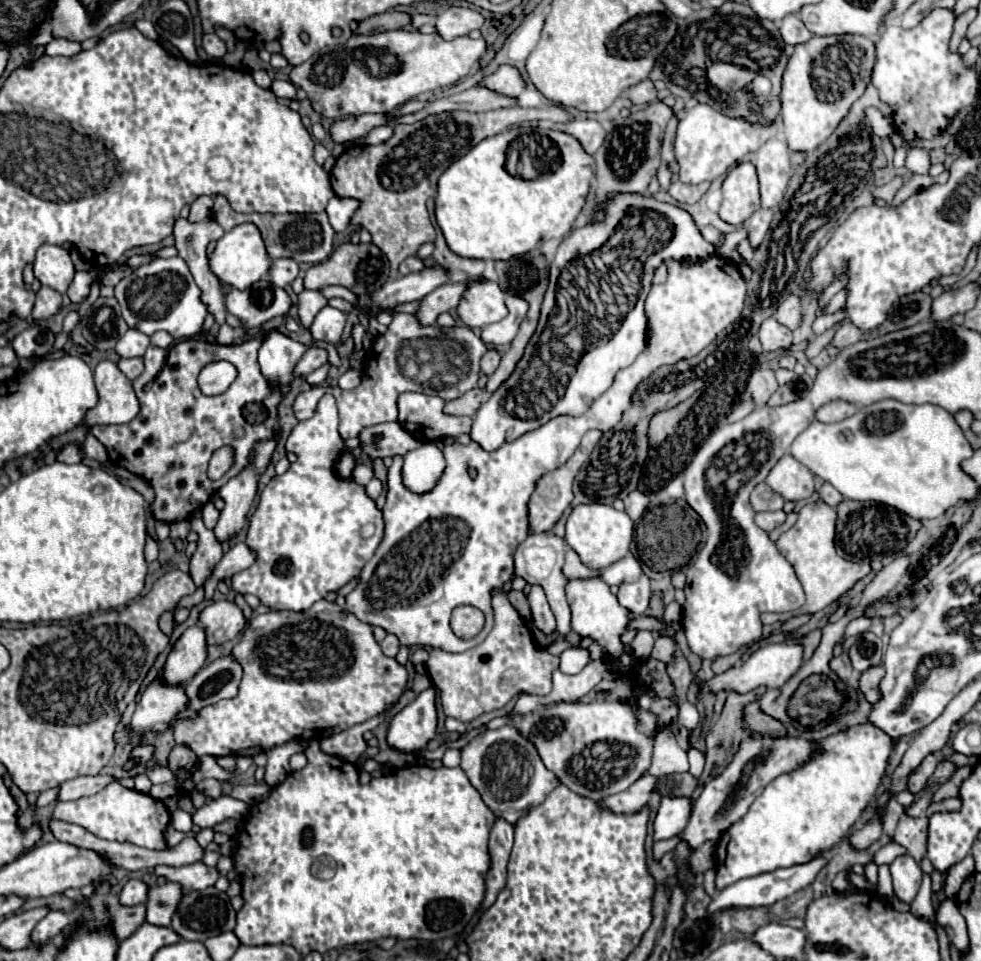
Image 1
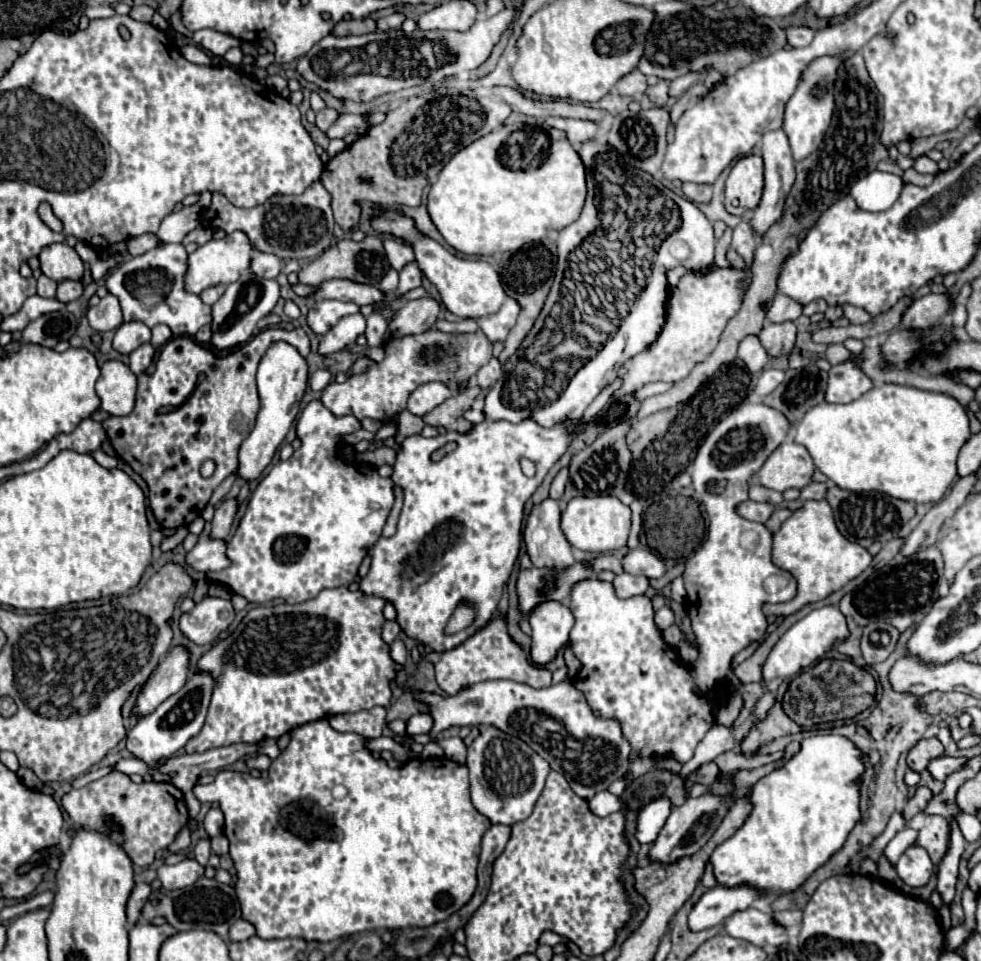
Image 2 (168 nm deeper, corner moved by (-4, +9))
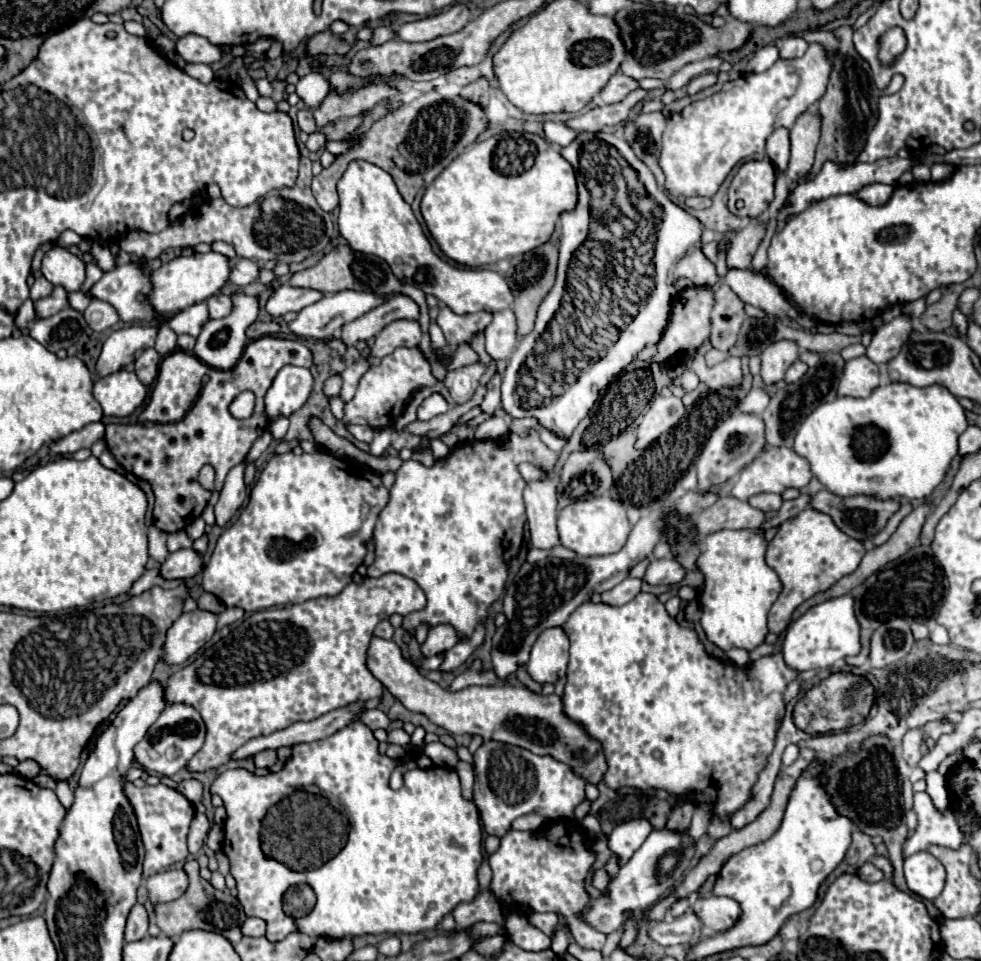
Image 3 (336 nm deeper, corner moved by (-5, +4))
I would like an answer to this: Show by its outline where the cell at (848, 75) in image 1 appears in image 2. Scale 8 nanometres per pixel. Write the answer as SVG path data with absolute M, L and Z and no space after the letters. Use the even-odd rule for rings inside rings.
M843 53L843 55L823 55L823 57L813 59L807 65L807 69L803 71L801 81L799 81L795 93L787 101L783 131L789 137L789 143L791 143L795 161L801 161L807 155L811 155L819 147L819 143L823 141L825 131L827 131L827 127L829 127L829 123L833 119L833 111L835 111L835 93L833 93L831 85L837 79L839 65L843 65L847 57L849 55Z

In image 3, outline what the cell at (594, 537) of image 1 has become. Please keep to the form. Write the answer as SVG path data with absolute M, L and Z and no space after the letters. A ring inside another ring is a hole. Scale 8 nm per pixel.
M606 496L570 504L558 514L560 544L568 550L574 550L580 556L608 556L620 552L620 548L626 544L630 530L632 526L626 518L624 506L618 500Z

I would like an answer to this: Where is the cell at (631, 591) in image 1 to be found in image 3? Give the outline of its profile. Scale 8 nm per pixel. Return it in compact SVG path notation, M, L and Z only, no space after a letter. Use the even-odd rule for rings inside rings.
M626 578L616 588L610 588L608 592L604 592L602 602L610 604L610 606L624 606L640 592L640 584L642 584L642 580L638 580L638 578Z

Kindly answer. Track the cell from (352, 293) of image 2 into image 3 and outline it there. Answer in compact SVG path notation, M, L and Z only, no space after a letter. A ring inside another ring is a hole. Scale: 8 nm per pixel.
M280 284L278 288L272 290L268 302L266 302L266 312L270 316L282 316L290 310L300 312L300 308L314 304L316 300L320 300L322 292L310 290L310 288L294 288L288 284Z

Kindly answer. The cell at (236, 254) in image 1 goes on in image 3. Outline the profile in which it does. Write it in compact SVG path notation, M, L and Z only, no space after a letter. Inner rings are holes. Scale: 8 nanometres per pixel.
M210 252L210 254L190 254L190 256L178 256L160 268L156 268L150 274L150 294L148 294L148 304L158 312L158 314L170 314L170 312L180 312L196 302L208 300L214 296L226 282L228 282L228 258Z

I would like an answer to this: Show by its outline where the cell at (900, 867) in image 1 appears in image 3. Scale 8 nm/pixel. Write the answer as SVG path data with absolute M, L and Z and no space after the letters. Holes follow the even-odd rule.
M918 852L904 860L904 876L914 894L924 900L934 900L944 888L946 870L930 852Z

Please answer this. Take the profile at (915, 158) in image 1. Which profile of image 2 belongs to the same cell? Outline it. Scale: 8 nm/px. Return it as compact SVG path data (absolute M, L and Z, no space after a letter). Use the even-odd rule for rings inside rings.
M921 155L917 161L915 161L915 171L919 171L919 173L939 173L939 167L937 167L937 163L933 161L933 159L929 159L929 157L925 157L925 155Z

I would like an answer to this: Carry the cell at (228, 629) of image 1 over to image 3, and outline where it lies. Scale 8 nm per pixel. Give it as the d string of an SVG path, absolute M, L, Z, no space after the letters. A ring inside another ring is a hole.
M206 610L184 612L166 632L162 646L162 660L166 664L184 664L198 652L216 630L216 614Z

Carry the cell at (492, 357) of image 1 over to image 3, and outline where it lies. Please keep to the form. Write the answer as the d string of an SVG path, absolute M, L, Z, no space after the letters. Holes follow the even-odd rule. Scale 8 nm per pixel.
M496 374L486 388L488 388L488 394L486 394L484 402L480 404L480 408L482 408L482 412L492 416L496 410L502 408L502 404L500 404L500 374Z

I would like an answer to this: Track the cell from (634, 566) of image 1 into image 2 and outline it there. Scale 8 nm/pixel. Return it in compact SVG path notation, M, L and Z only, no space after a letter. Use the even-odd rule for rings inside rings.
M625 547L621 565L629 575L645 575L649 579L657 579L665 573L665 563L643 547Z

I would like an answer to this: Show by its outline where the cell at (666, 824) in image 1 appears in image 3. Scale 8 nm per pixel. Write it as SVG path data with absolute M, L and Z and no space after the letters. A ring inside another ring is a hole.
M646 818L618 824L610 832L608 848L618 856L618 866L624 866L632 858L632 854L640 848L640 844L648 838L650 832L652 832L652 824Z

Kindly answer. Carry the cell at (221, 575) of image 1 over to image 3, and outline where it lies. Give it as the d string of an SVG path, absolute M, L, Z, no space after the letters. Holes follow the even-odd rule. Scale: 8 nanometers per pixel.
M188 548L188 550L178 550L178 552L168 554L168 558L160 564L158 574L166 580L192 578L198 574L200 568L202 568L200 556L192 548Z

